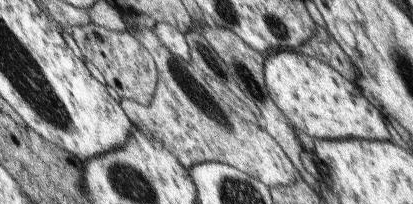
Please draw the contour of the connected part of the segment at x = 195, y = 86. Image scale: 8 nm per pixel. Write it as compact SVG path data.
M130 23L126 31L140 41L158 69L156 93L148 107L132 99L120 101L122 111L134 127L140 127L146 135L160 139L186 169L200 163L222 163L244 171L246 175L262 181L268 187L286 187L300 179L306 179L310 183L298 163L292 163L288 159L284 149L262 129L262 125L240 119L236 111L224 105L204 83L202 71L174 55L164 43L160 43L154 27L136 27Z

